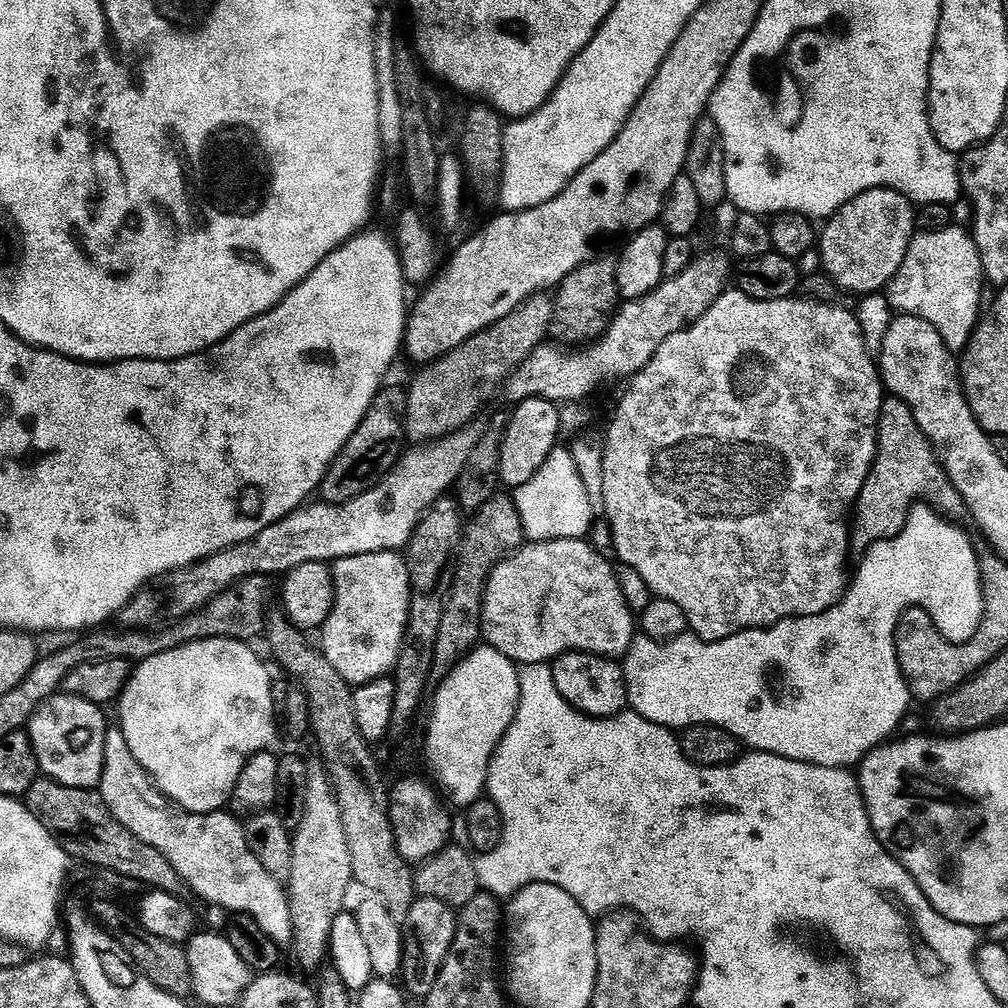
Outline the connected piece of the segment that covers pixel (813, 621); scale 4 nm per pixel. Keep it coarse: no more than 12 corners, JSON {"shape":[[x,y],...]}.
{"shape":[[913,507],[817,616],[637,635],[631,711],[859,765],[914,700],[904,604],[951,644],[977,545]]}

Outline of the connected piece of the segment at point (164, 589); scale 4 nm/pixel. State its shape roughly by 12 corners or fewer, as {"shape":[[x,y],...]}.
{"shape":[[476,426],[412,446],[366,494],[309,503],[155,576],[118,613],[161,632],[251,576],[407,549]]}

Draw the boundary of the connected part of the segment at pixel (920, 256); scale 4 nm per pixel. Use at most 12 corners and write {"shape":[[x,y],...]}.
{"shape":[[965,229],[913,236],[888,284],[893,313],[960,354],[982,315]]}

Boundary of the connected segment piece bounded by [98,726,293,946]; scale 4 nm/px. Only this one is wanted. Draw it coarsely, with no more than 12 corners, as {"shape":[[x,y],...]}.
{"shape":[[106,734],[110,814],[178,870],[205,905],[293,939],[285,885],[228,813],[172,803]]}

